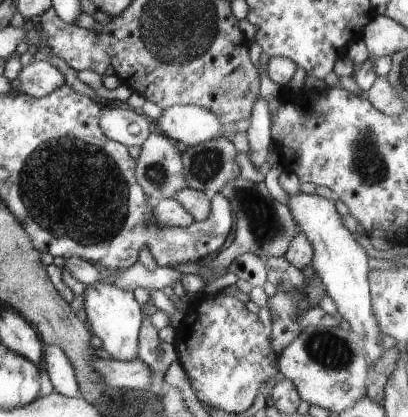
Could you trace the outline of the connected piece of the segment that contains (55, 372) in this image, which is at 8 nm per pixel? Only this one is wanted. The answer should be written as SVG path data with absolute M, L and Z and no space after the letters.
M44 345L42 364L49 375L54 392L69 398L81 397L76 373L63 349Z

